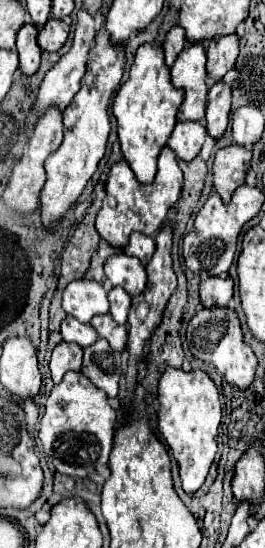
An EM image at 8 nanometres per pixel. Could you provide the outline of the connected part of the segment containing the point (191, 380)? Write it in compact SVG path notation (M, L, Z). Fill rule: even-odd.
M167 368L165 374L159 380L159 430L167 442L167 446L173 452L173 458L179 462L179 472L181 472L181 484L183 490L193 494L201 488L201 484L207 478L209 466L213 462L213 456L217 452L217 432L221 424L221 402L219 402L219 390L215 382L205 374L203 370L181 370L181 368Z

